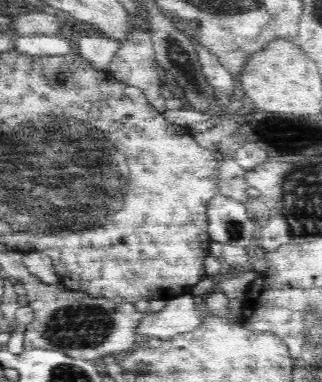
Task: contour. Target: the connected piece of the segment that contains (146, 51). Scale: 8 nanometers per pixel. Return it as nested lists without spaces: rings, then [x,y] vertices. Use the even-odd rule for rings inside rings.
[[[131,27],[127,36],[120,40],[116,55],[107,71],[116,80],[140,88],[155,110],[165,112],[166,100],[161,95],[162,86],[156,73],[158,64],[152,33],[141,27]]]

